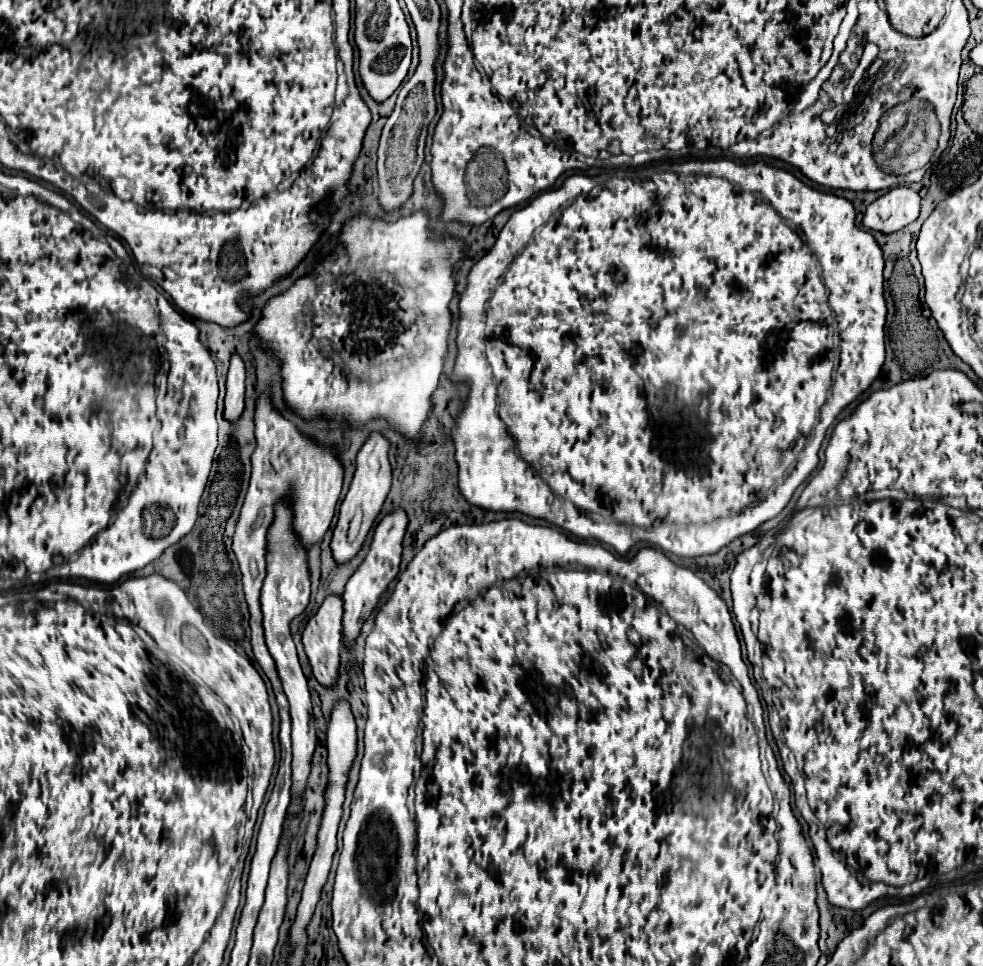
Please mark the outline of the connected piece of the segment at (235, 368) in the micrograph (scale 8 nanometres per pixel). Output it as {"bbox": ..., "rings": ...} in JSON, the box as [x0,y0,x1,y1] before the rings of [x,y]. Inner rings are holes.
{"bbox":[223,354,245,422],"rings":[[[233,354],[229,374],[227,374],[227,396],[225,396],[223,416],[229,422],[237,422],[243,410],[245,410],[245,366],[241,358]]]}

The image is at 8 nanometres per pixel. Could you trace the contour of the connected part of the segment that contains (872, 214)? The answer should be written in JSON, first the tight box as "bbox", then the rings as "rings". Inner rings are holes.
{"bbox":[863,186,921,234],"rings":[[[895,186],[867,206],[863,226],[867,230],[891,234],[911,224],[919,216],[919,208],[921,196],[917,192],[907,186]]]}

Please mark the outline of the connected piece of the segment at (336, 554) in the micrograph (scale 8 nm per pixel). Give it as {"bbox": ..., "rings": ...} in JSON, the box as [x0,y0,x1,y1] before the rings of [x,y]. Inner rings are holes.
{"bbox":[331,434,391,566],"rings":[[[371,434],[369,440],[363,444],[359,456],[357,456],[357,470],[353,476],[353,482],[349,486],[349,492],[345,496],[345,500],[341,502],[341,510],[339,510],[339,520],[337,526],[333,530],[333,538],[331,538],[331,552],[333,552],[333,560],[343,566],[347,564],[351,558],[357,556],[357,552],[361,550],[373,522],[377,520],[383,502],[389,494],[391,488],[391,464],[389,464],[389,440],[383,434]]]}

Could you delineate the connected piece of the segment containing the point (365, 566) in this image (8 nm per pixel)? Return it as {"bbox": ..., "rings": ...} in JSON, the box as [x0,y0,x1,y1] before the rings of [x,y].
{"bbox":[343,510,407,648],"rings":[[[395,510],[393,514],[385,516],[379,526],[373,532],[371,548],[363,560],[363,564],[357,568],[357,572],[349,578],[345,592],[343,592],[343,642],[347,648],[351,648],[361,632],[361,626],[371,616],[375,606],[379,604],[383,592],[393,582],[393,578],[399,574],[399,562],[401,562],[401,542],[407,528],[407,516],[403,510]]]}

